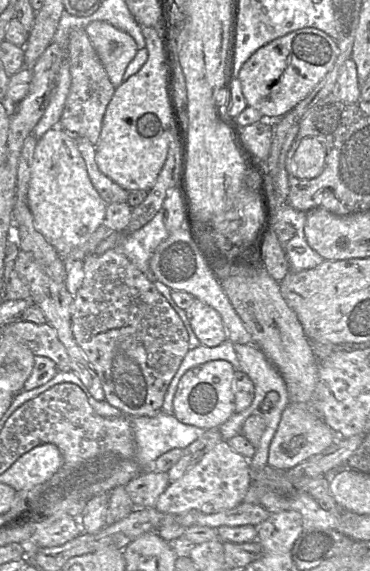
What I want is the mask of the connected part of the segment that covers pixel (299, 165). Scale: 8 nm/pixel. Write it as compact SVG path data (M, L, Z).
M306 136L292 157L292 174L299 179L314 179L323 171L325 161L324 144L317 137Z

